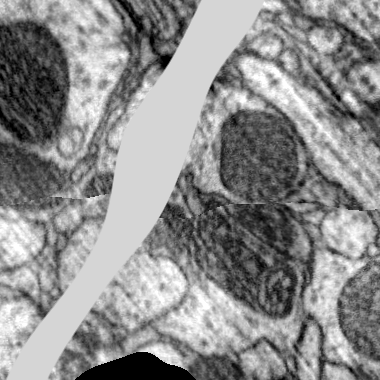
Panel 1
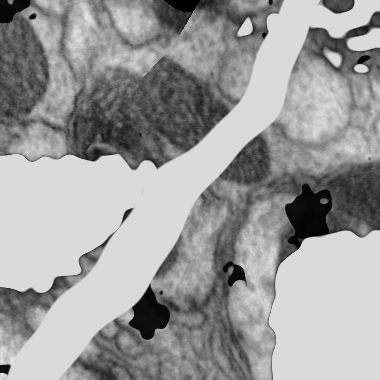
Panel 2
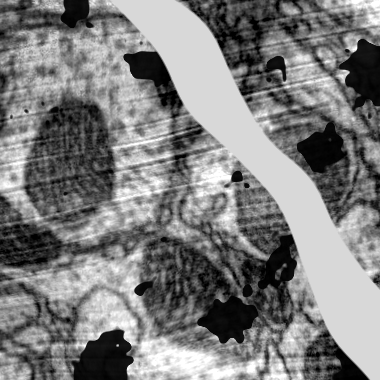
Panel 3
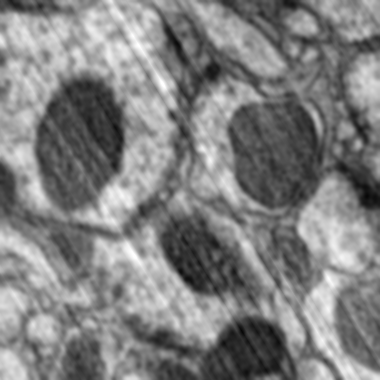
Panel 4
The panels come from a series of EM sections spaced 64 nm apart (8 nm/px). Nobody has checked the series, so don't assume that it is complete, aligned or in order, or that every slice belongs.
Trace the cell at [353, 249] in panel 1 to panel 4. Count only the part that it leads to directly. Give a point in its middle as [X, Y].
[339, 222]

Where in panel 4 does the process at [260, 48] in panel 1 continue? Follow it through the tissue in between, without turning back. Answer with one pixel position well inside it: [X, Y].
[293, 50]

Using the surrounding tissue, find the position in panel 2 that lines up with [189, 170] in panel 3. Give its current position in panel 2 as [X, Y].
[216, 256]

